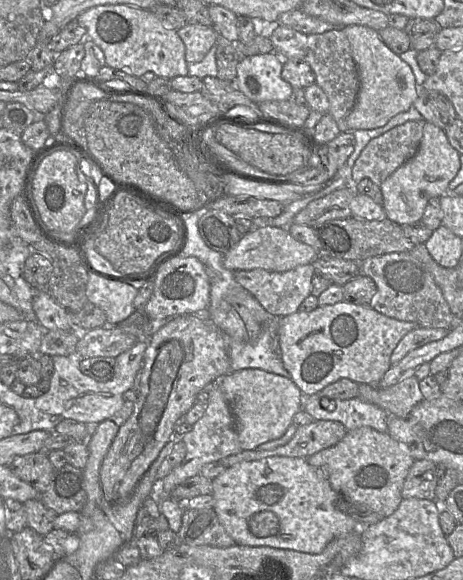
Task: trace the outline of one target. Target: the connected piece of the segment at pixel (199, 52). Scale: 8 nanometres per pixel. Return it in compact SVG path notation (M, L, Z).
M186 24L178 29L177 33L185 45L185 58L188 64L201 62L218 39L218 33L212 26Z

